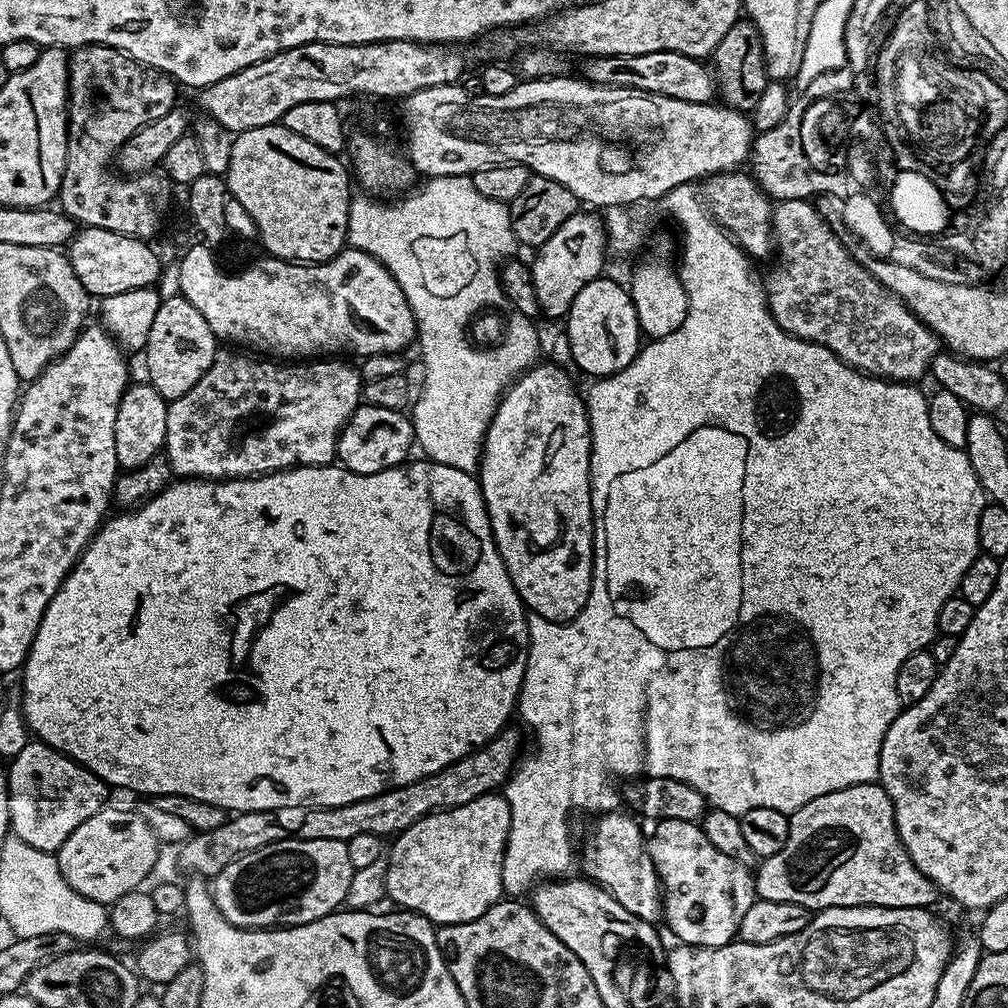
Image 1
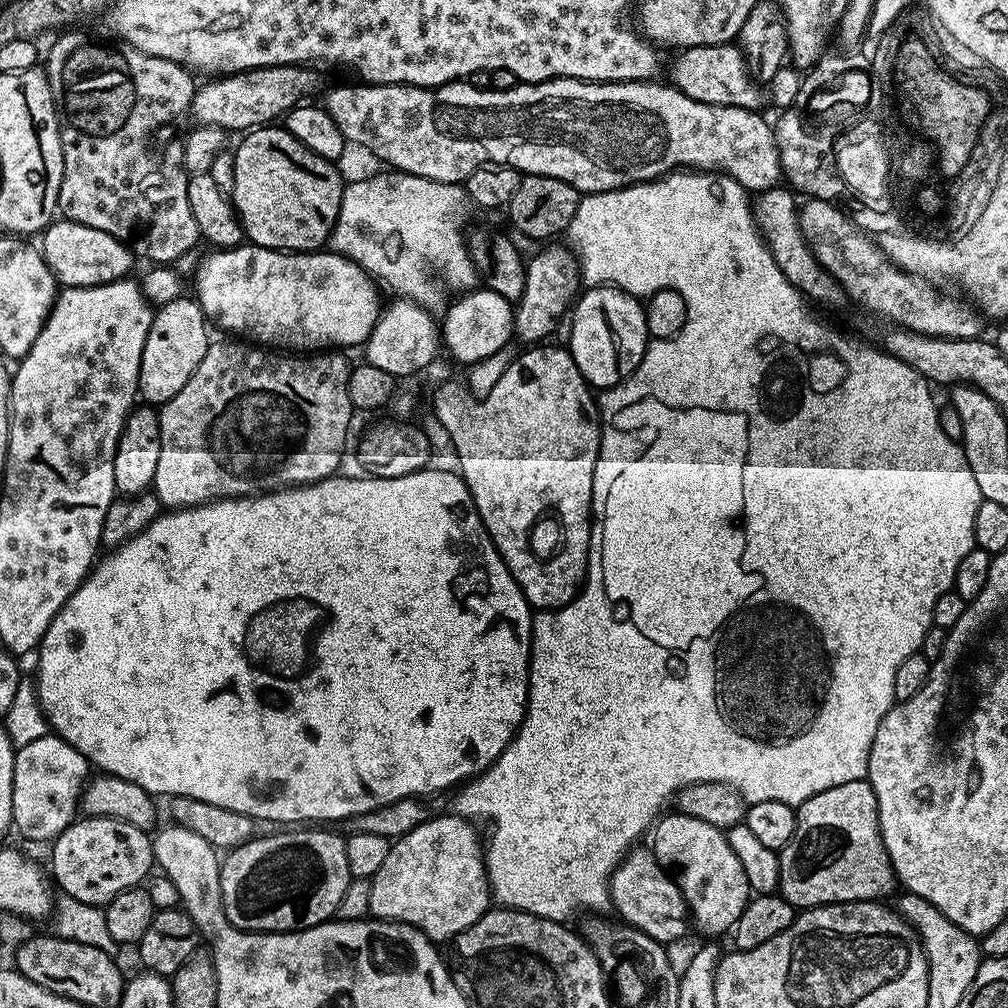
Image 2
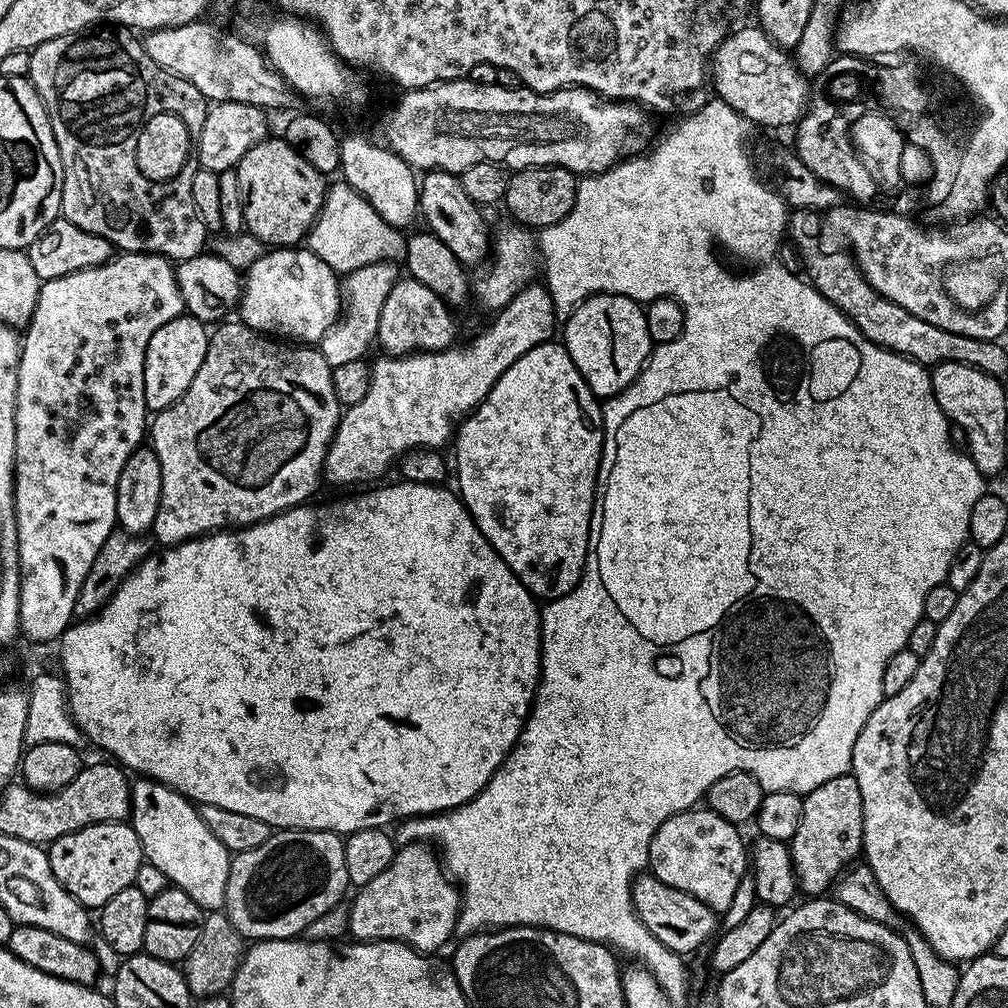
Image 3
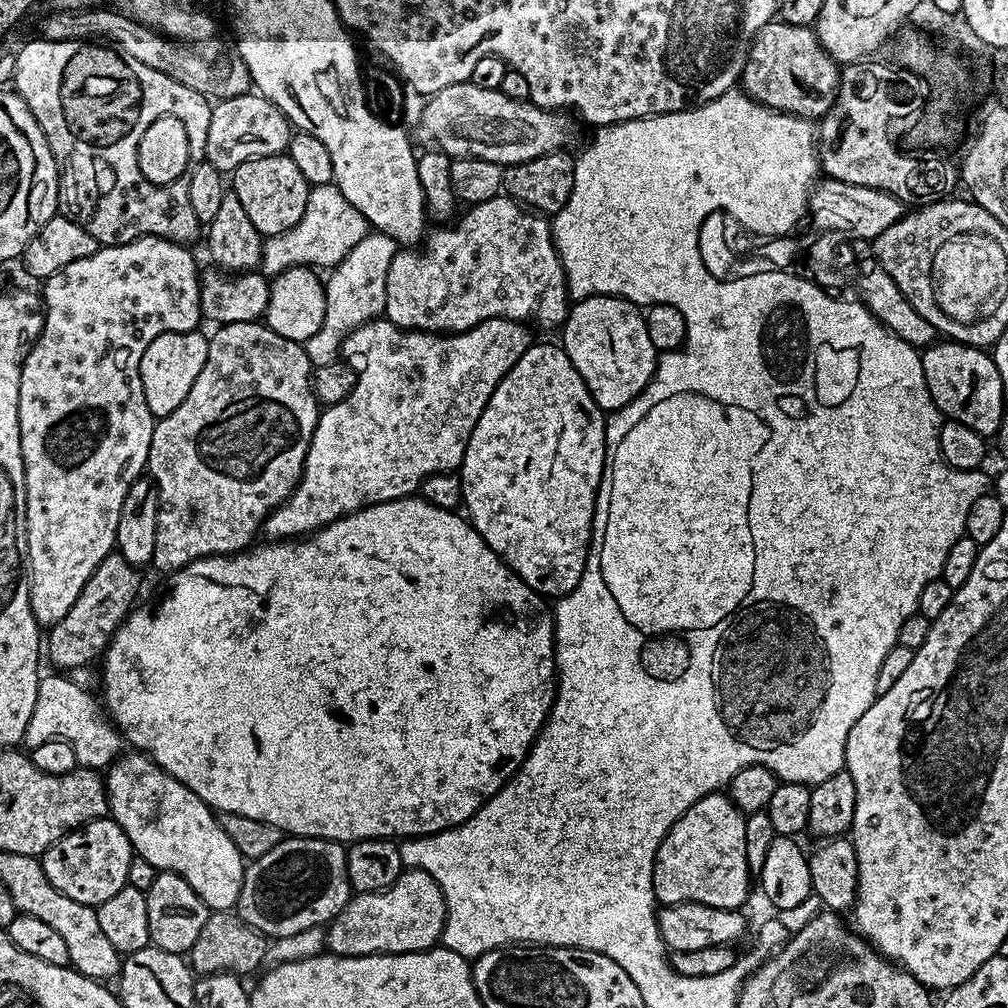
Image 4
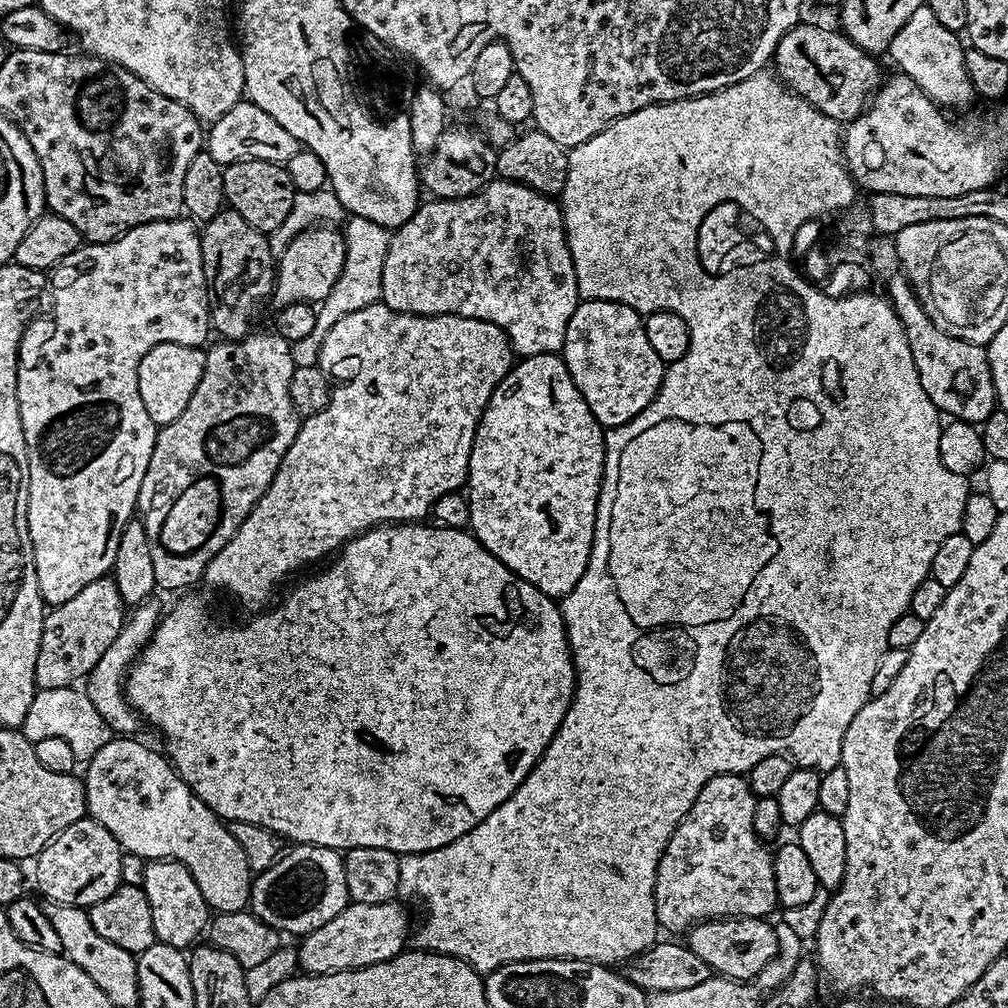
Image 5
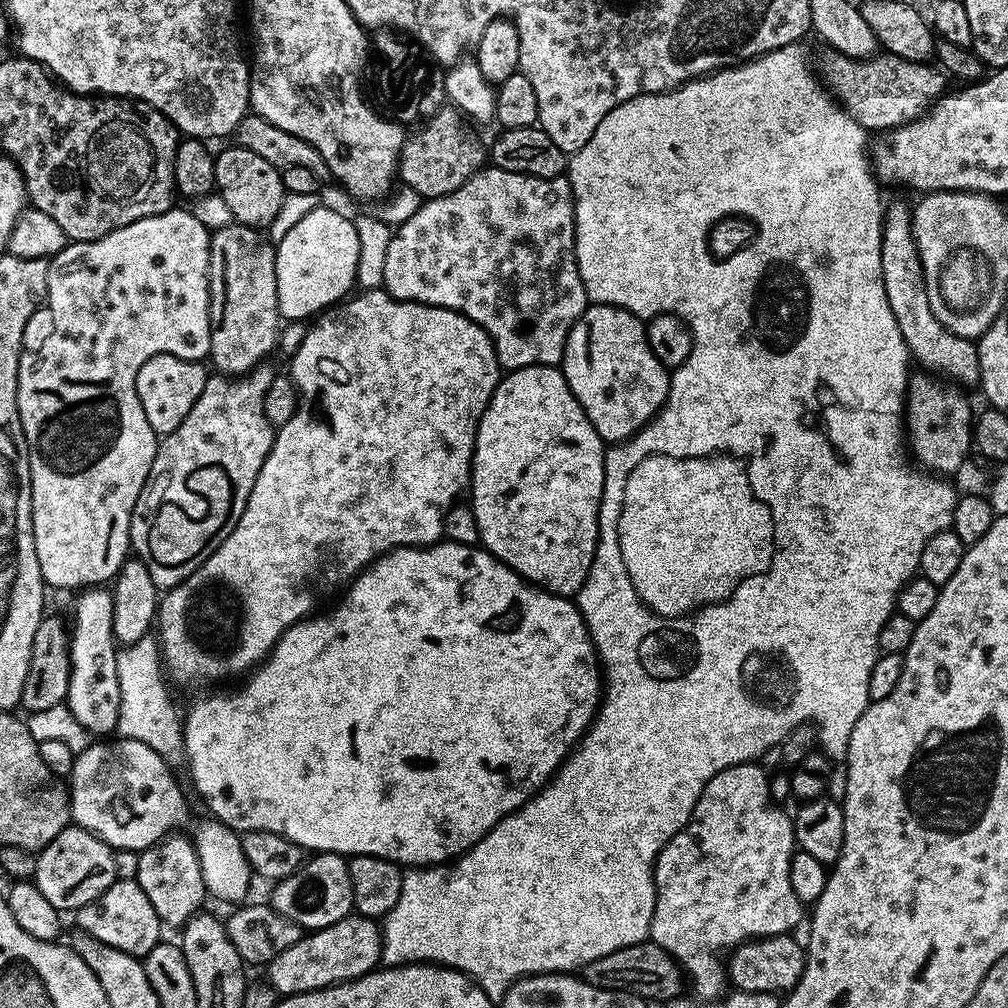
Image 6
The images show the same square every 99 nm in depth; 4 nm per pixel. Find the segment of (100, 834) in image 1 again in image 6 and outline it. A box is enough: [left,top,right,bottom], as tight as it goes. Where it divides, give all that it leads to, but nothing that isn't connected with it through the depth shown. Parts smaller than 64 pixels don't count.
[34,826,116,914]

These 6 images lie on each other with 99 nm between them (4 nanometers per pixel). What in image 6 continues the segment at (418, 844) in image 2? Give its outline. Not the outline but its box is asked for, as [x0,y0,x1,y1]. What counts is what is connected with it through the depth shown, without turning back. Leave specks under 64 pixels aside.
[266,914,381,997]

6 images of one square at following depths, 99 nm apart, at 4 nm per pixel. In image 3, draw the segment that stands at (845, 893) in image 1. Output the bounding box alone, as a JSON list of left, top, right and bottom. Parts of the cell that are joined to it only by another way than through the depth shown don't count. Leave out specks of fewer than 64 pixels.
[790,775,864,898]

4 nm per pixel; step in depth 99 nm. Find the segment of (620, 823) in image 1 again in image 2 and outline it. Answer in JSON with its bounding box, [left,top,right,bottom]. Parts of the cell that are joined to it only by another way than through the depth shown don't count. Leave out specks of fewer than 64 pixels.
[608,847,690,946]

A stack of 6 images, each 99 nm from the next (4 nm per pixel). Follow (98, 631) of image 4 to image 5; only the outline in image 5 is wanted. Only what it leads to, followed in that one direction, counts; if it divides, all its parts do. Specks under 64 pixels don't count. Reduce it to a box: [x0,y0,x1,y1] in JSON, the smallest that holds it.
[34,575,126,689]

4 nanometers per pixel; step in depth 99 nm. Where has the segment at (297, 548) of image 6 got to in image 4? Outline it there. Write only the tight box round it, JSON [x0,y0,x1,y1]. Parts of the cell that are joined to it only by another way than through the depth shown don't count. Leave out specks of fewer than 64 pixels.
[263,318,534,542]

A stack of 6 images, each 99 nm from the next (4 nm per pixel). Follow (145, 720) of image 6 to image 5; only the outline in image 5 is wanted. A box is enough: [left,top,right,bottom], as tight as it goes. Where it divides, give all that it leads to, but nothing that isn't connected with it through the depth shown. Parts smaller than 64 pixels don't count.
[86,598,162,733]

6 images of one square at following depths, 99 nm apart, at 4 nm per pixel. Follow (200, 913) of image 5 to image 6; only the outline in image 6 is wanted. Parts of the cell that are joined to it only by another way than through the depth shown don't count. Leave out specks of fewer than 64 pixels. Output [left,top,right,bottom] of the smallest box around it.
[136,834,206,930]

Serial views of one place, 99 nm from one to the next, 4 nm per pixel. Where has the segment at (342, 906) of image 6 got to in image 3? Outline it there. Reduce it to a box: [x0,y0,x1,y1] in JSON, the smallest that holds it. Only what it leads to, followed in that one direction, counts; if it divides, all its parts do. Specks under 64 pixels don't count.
[223,828,350,942]

